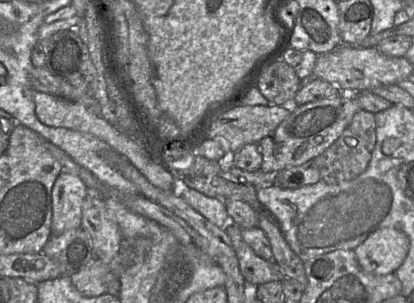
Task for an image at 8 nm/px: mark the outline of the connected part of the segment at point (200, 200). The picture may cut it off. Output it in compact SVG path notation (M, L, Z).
M175 180L172 193L183 198L194 210L218 227L225 224L228 217L225 202L222 199L208 197L180 180Z

